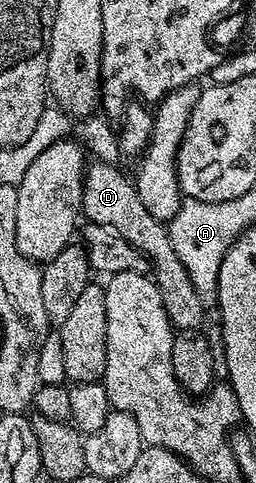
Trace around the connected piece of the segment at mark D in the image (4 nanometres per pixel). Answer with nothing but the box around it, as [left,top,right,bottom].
[82,160,205,332]

